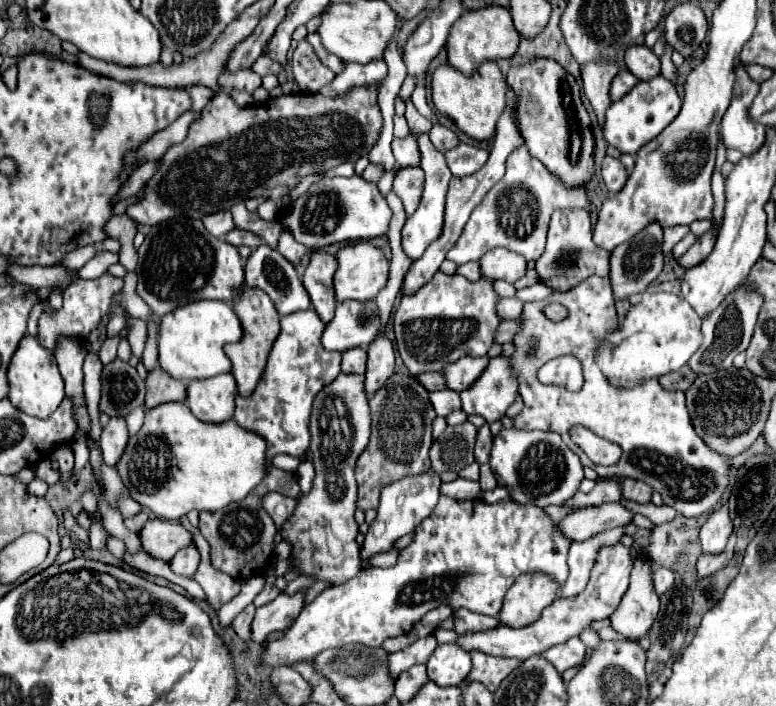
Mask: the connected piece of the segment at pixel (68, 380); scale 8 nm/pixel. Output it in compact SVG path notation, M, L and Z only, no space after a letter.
M60 339L60 353L54 353L62 379L66 383L66 395L72 397L72 401L76 401L76 423L88 433L90 431L90 417L86 413L86 401L84 401L84 391L82 391L82 381L84 381L84 373L82 373L82 361L84 361L86 349L80 341L74 339Z

